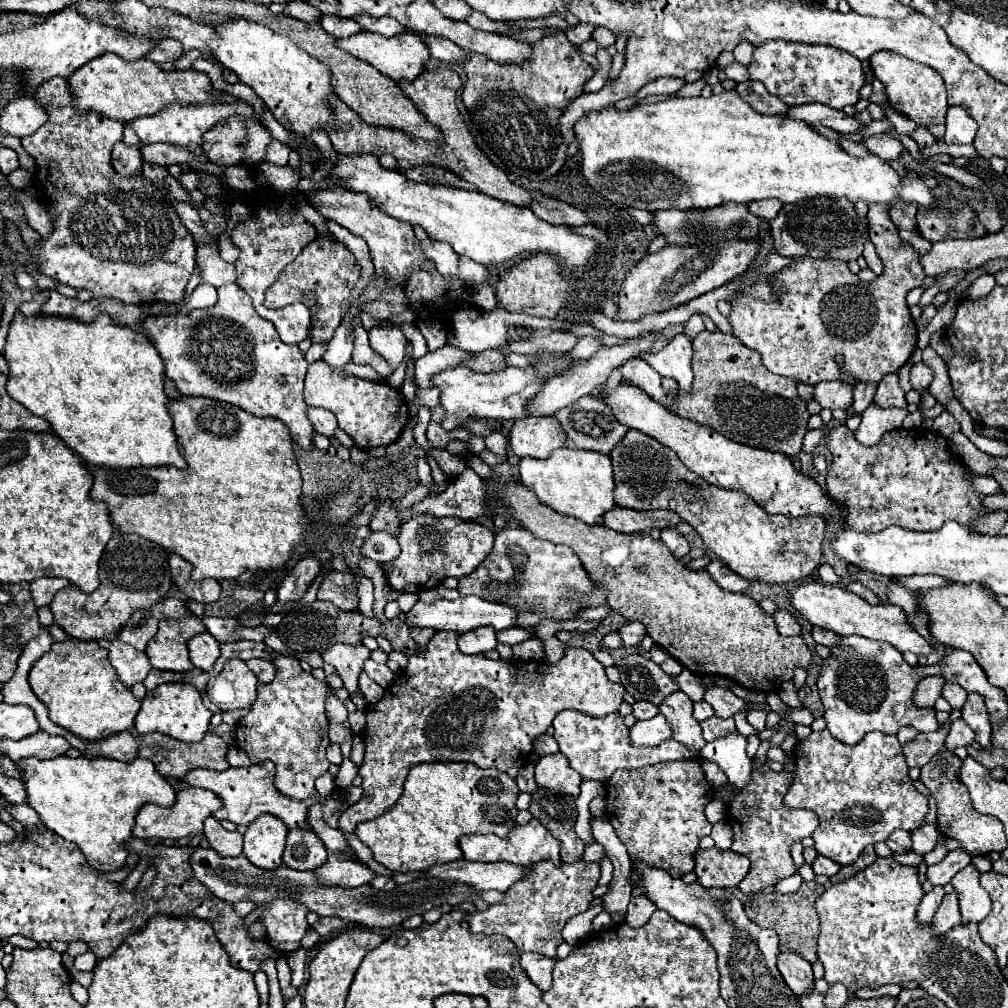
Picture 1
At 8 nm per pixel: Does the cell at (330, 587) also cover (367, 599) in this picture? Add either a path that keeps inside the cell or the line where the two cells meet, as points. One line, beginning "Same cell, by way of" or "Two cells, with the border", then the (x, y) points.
Two cells, with the border (352, 575), (357, 585), (357, 594), (359, 597), (359, 605), (357, 610)

